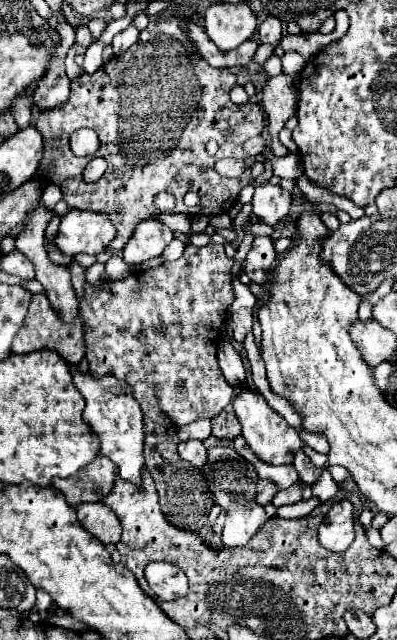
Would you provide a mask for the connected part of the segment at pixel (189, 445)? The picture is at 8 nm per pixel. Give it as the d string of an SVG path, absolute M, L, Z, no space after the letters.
M186 440L178 444L178 456L192 466L202 466L206 460L206 450L200 440Z

